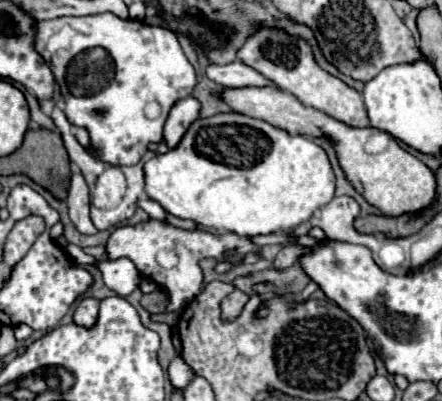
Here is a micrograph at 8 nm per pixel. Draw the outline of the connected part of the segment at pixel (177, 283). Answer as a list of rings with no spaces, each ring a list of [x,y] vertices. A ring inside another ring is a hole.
[[[149,218],[149,220],[139,222],[135,226],[125,224],[125,226],[115,228],[113,234],[107,240],[105,252],[107,252],[109,260],[129,258],[145,278],[149,278],[157,286],[165,288],[165,292],[169,294],[167,310],[173,312],[173,310],[181,310],[185,306],[185,302],[191,302],[201,292],[203,274],[201,274],[201,268],[199,268],[199,260],[201,258],[219,258],[225,252],[227,246],[235,248],[235,252],[241,254],[241,256],[247,254],[247,252],[259,252],[259,248],[251,240],[241,238],[237,234],[211,234],[207,230],[201,230],[201,228],[183,230],[183,228],[171,226],[167,220],[155,220],[155,218]],[[165,248],[171,248],[177,254],[177,266],[175,268],[161,268],[159,266],[157,254]]]

